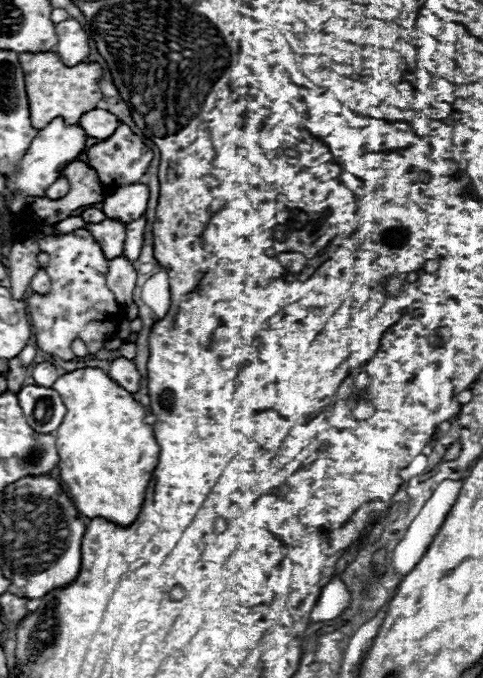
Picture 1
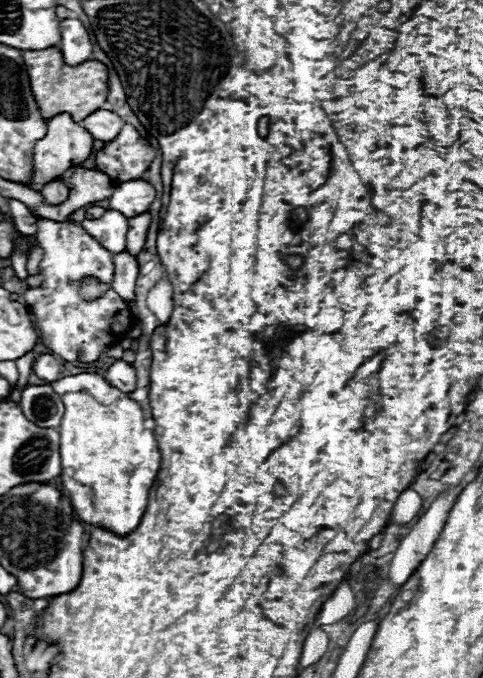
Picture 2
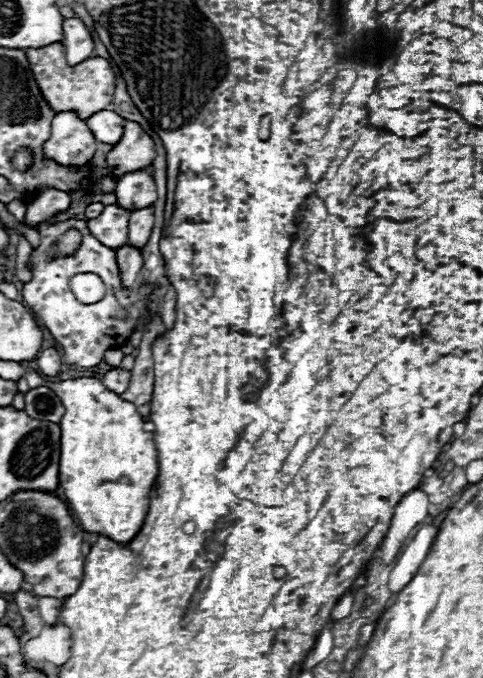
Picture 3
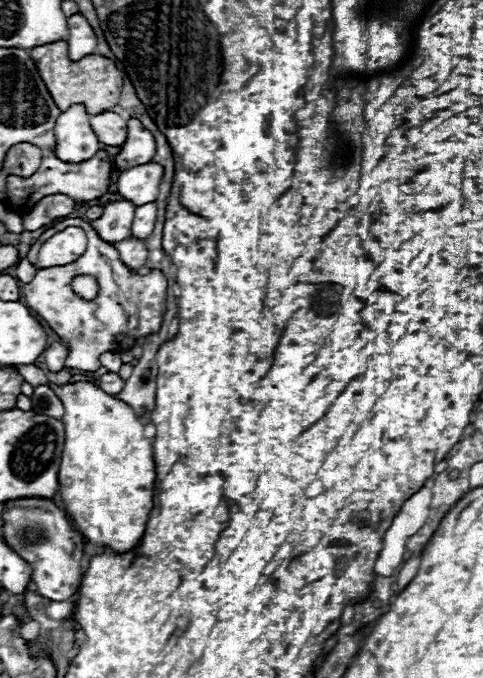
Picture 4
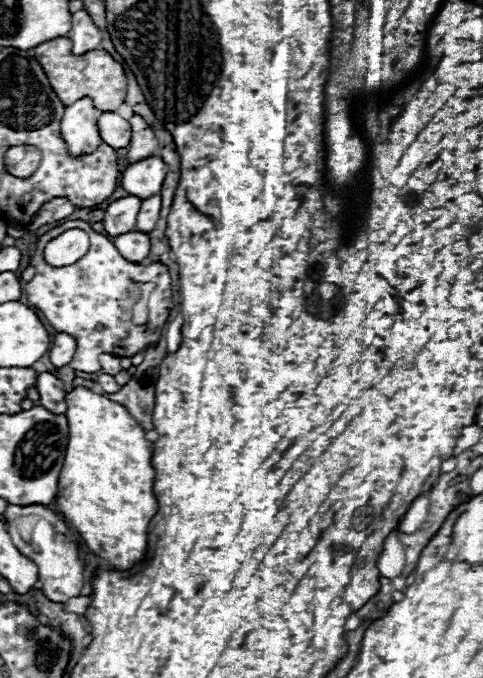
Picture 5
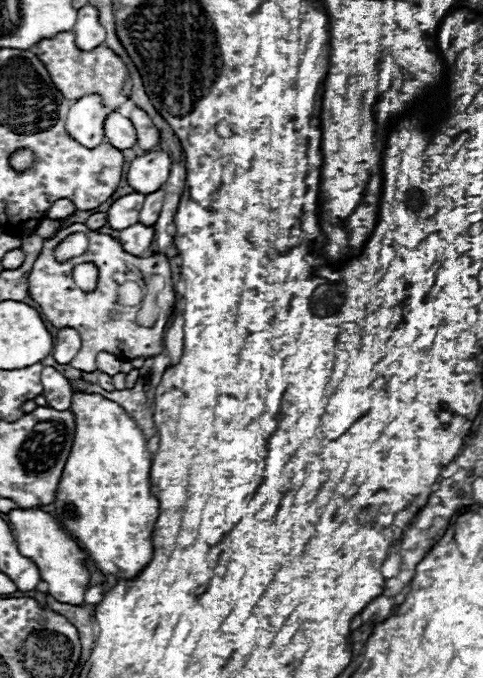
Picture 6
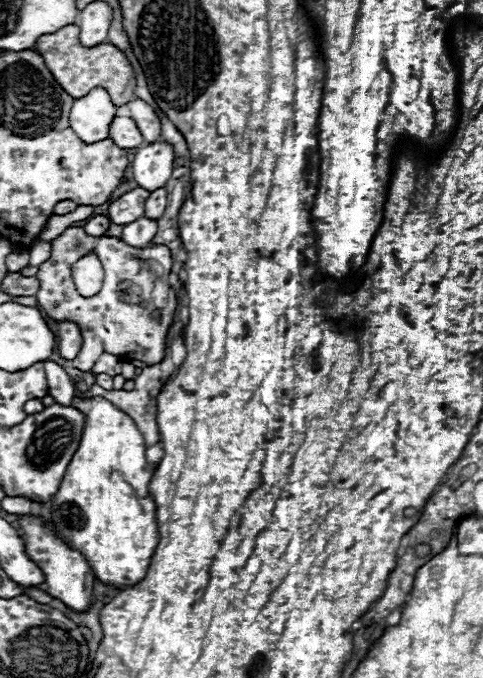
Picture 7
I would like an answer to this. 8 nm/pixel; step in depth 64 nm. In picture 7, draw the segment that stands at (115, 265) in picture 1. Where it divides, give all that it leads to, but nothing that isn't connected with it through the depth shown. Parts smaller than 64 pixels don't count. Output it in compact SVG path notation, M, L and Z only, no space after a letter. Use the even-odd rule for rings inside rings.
M140 216L134 222L124 226L122 240L126 244L130 244L130 246L148 246L152 242L156 230L158 230L158 222L156 220Z

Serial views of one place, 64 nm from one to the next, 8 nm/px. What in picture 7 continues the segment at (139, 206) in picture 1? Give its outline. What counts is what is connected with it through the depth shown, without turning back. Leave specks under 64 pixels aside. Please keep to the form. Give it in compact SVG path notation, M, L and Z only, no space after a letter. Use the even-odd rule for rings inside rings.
M162 140L142 146L132 162L134 180L138 182L138 186L150 192L162 188L168 182L168 178L172 176L172 168L174 168L174 146Z

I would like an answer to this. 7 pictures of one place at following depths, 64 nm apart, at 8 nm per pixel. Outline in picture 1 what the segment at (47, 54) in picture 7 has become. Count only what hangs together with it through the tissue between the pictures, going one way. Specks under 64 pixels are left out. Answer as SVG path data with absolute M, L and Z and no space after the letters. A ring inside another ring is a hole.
M20 52L18 54L24 70L26 80L26 94L30 102L30 116L34 126L44 128L56 116L66 118L70 124L78 124L80 118L94 110L98 102L102 102L100 80L102 80L102 66L96 62L82 62L78 66L66 66L56 52Z

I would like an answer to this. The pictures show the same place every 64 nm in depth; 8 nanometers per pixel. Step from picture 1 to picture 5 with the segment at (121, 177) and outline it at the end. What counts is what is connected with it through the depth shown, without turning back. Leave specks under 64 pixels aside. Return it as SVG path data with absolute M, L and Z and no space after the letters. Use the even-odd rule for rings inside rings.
M132 114L130 118L132 126L132 142L128 146L128 162L138 162L138 158L148 158L150 154L156 154L158 140L152 128L148 128L146 120L138 114Z

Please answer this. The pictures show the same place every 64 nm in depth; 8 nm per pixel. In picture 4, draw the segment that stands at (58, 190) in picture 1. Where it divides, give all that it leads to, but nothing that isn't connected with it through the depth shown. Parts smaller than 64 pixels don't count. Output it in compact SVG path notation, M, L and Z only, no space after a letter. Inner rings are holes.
M64 194L46 196L46 198L42 198L42 202L38 202L38 206L34 206L34 210L30 210L30 214L24 216L24 228L28 232L38 230L56 218L68 216L72 210L74 210L72 198L68 198Z

